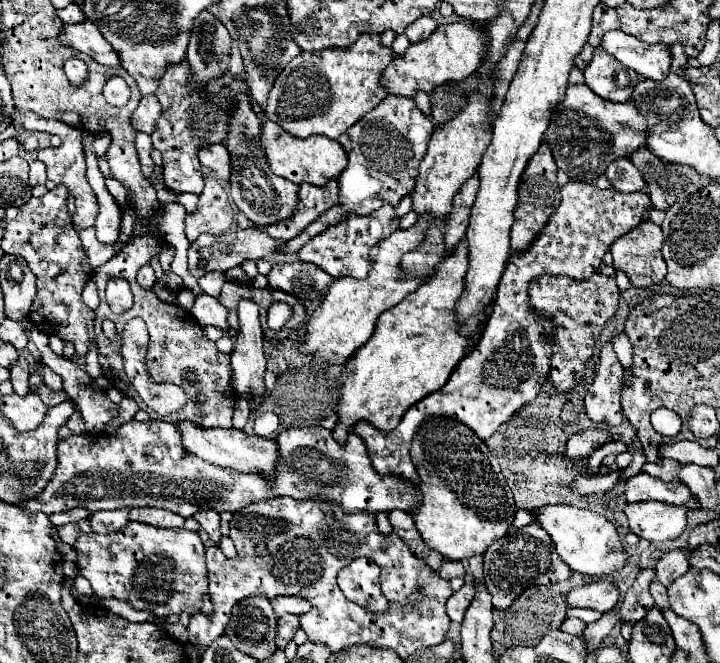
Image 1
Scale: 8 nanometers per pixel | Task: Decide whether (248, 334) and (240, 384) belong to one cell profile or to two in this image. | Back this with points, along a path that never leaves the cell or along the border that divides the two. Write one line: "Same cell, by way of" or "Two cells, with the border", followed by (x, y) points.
Same cell, by way of (249, 364)

